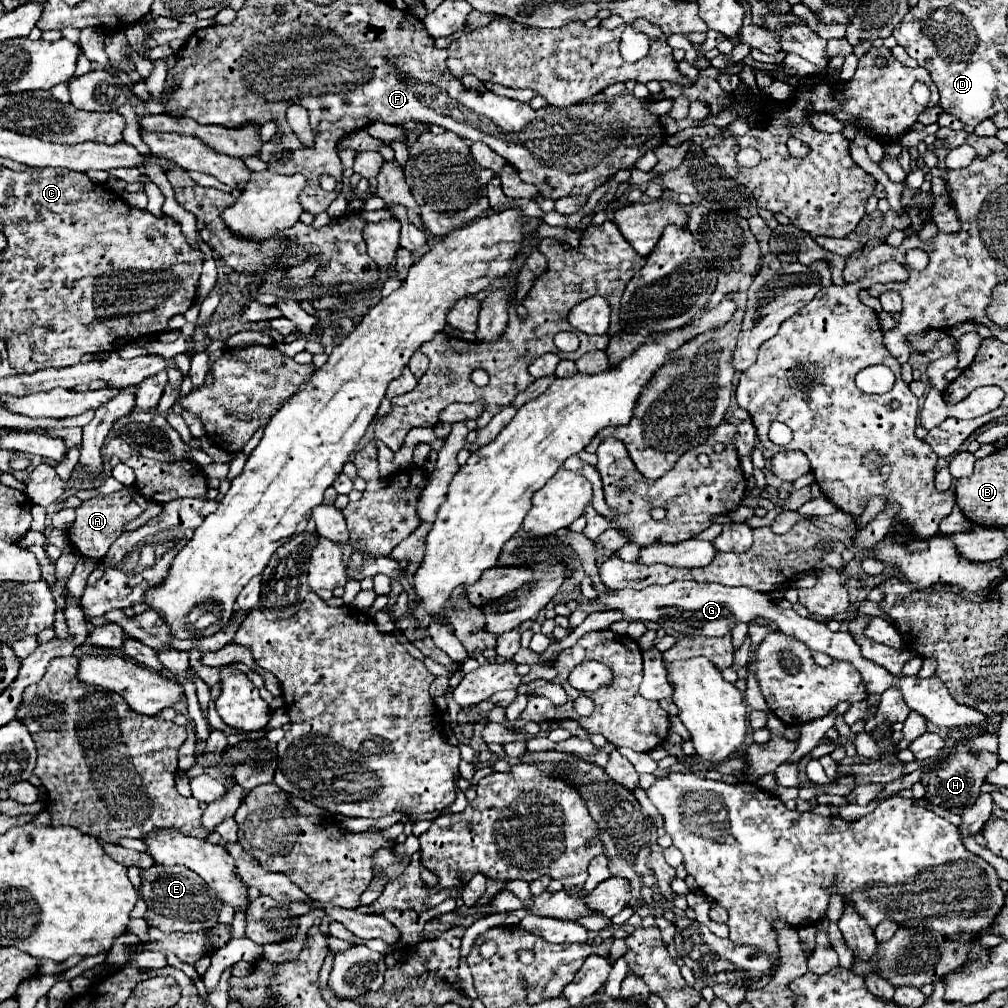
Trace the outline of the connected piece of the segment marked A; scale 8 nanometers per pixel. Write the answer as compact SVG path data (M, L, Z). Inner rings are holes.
M121 490L117 494L109 494L109 496L97 496L91 500L85 500L79 508L77 508L77 518L75 522L69 526L67 536L69 542L73 544L73 548L85 556L85 558L93 558L93 560L101 560L109 546L115 542L115 538L123 532L123 524L137 518L143 512L141 504L135 500L133 494Z

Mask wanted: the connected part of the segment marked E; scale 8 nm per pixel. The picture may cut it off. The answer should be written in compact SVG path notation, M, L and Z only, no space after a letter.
M157 866L141 870L141 896L147 902L145 920L163 932L197 932L217 924L221 900L187 866Z

